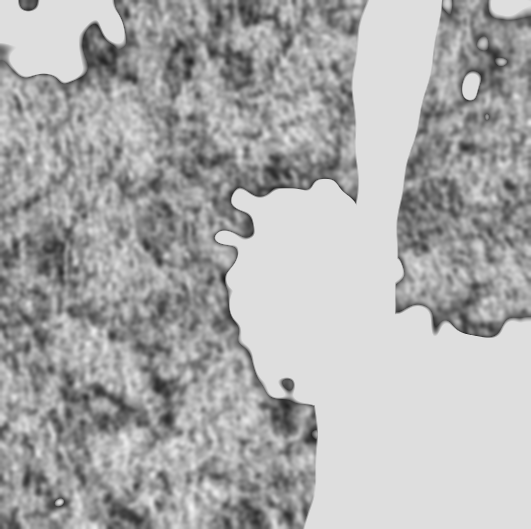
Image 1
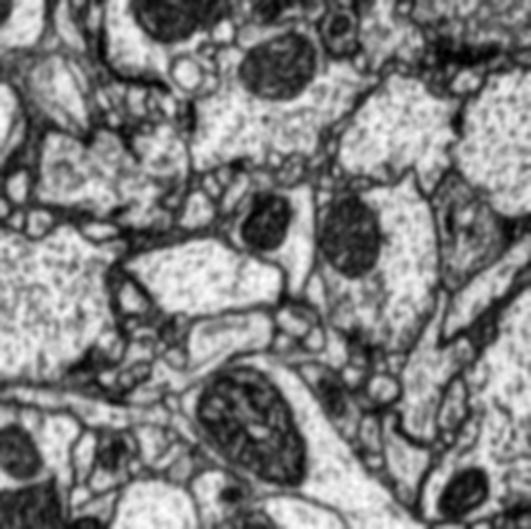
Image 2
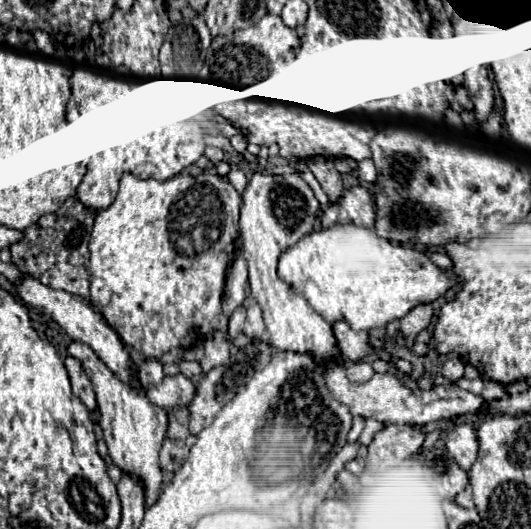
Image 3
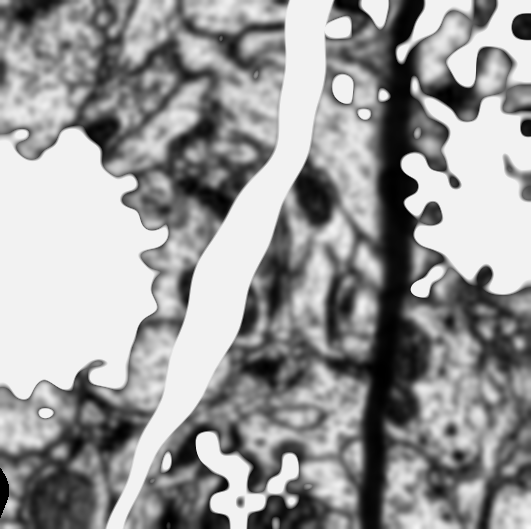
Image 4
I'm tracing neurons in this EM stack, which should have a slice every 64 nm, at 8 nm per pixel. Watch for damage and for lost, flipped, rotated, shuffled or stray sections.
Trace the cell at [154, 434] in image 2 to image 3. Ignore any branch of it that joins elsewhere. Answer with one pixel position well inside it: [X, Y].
[388, 452]

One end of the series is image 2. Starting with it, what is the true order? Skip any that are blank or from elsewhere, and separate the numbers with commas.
2, 3, 1, 4

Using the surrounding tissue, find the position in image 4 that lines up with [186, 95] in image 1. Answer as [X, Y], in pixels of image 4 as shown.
[228, 421]

